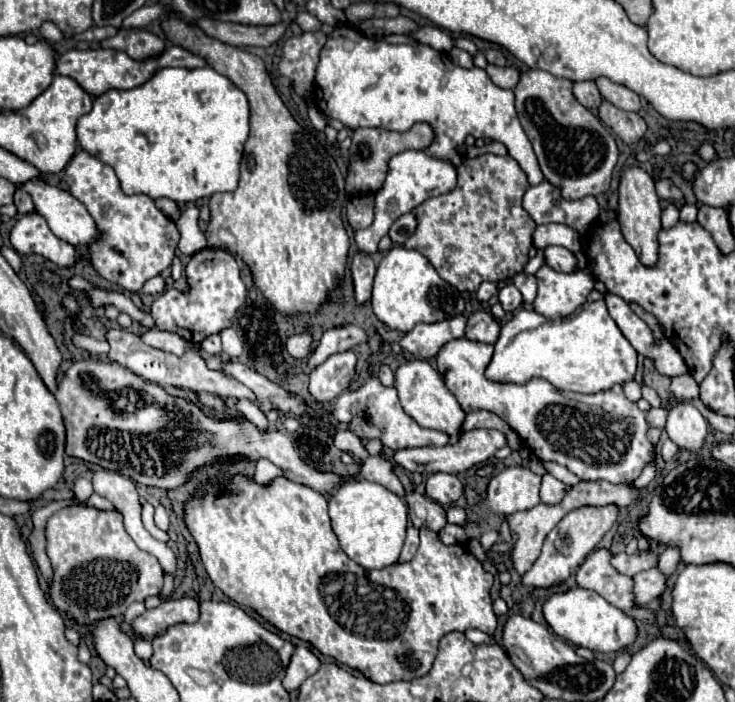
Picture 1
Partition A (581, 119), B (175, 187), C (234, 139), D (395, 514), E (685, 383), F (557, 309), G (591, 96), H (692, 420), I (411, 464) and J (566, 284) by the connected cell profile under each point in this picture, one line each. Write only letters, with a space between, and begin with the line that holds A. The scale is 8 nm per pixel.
A
B C
D
E
F J
G
H
I

